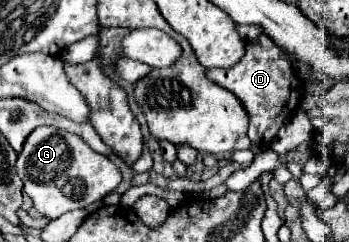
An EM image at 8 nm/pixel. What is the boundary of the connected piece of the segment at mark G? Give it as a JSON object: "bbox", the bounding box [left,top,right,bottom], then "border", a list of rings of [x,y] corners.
{"bbox":[16,125,122,219],"border":[[[52,125],[38,127],[26,137],[16,161],[16,171],[36,211],[50,219],[100,201],[122,181],[118,167],[106,155],[90,149],[82,137]]]}

